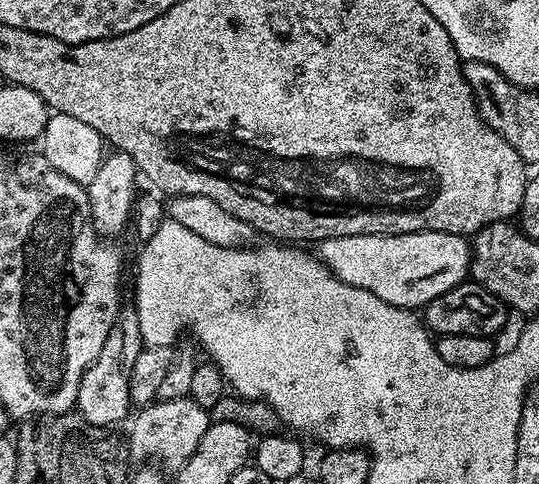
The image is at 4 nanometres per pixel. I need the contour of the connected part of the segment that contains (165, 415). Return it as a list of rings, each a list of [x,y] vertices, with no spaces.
[[[190,396],[155,400],[153,403],[139,408],[133,414],[128,433],[128,453],[138,461],[163,461],[166,465],[181,467],[200,447],[200,439],[204,439],[204,431],[212,424],[210,410],[196,403]]]

